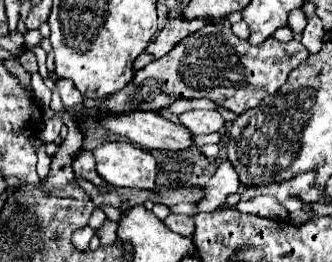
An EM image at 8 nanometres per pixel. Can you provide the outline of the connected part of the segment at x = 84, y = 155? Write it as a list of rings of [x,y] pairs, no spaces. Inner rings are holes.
[[[82,151],[82,153],[74,159],[74,173],[76,173],[76,177],[82,177],[82,179],[94,183],[96,187],[104,187],[104,189],[110,187],[110,185],[94,171],[94,155],[92,155],[90,151]]]

